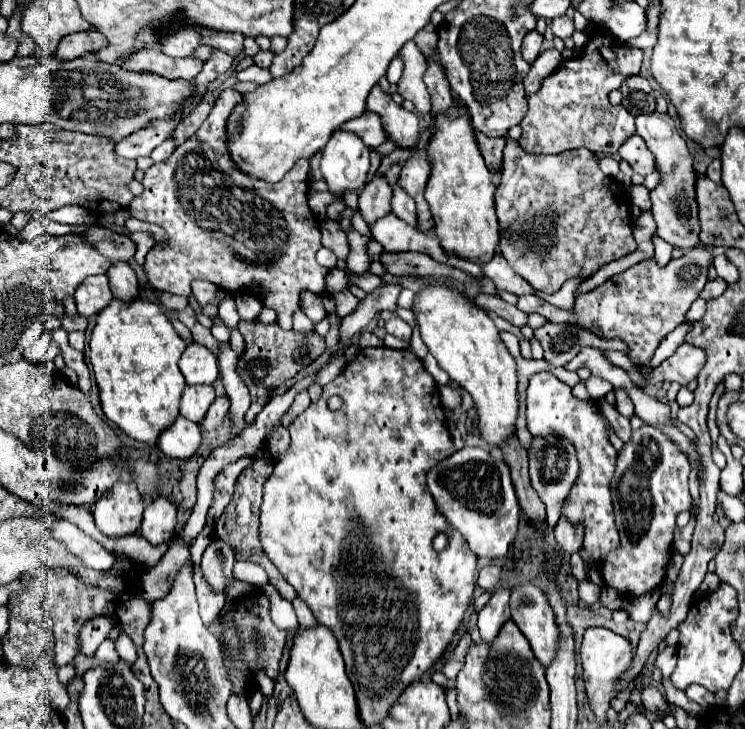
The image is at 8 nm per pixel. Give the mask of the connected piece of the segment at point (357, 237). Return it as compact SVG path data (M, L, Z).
M350 228L346 232L348 236L348 244L350 244L350 254L348 254L348 268L356 274L362 274L362 272L368 272L368 266L370 266L370 256L366 252L366 244L368 244L368 238L362 236L360 232L356 232L354 228Z

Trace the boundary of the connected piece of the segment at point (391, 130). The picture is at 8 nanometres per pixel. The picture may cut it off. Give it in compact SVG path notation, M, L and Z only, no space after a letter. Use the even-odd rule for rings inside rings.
M374 86L370 90L366 110L372 110L380 116L388 140L392 140L398 148L414 148L418 144L418 116L414 112L406 112L400 104L392 102L390 94L384 94L380 86Z

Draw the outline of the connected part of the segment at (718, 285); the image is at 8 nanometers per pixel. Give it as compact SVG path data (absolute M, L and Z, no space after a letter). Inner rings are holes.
M716 278L716 280L712 280L712 282L706 284L706 288L702 290L700 298L704 298L704 300L712 300L712 298L720 296L720 294L726 290L726 286L728 286L728 284L726 284L722 278Z

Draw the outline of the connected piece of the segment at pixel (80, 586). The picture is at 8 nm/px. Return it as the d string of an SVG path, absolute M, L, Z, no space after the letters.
M48 570L48 580L50 580L50 588L46 592L42 608L46 612L46 618L52 622L54 656L56 656L57 666L62 667L70 664L74 659L76 646L78 646L78 630L82 628L82 624L98 616L110 602L116 600L116 596L112 592L102 592L92 586L86 586L76 576L64 570Z

